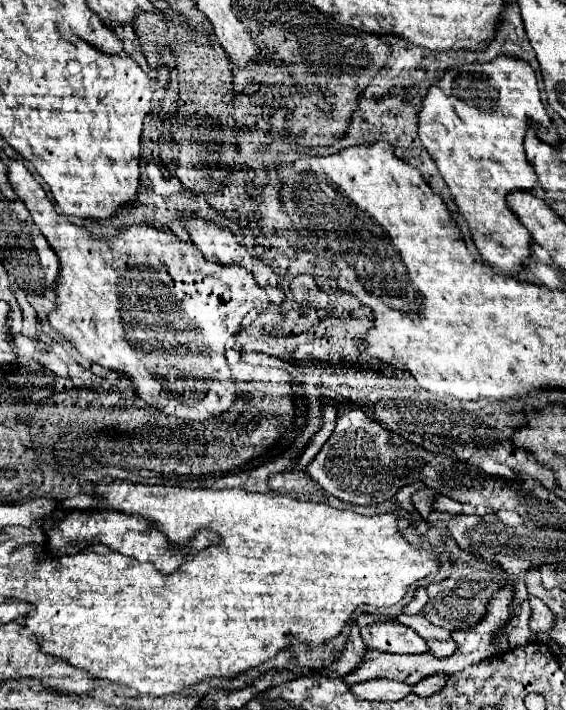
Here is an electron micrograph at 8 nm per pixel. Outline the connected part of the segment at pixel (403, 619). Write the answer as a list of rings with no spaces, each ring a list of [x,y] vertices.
[[[401,614],[399,622],[409,626],[409,628],[413,628],[423,638],[437,638],[437,640],[449,640],[451,638],[447,630],[433,626],[425,616],[407,616],[407,614]]]

